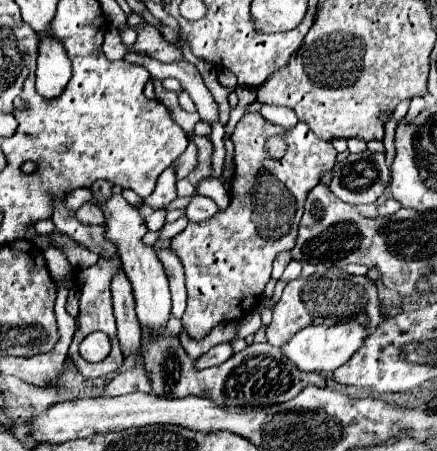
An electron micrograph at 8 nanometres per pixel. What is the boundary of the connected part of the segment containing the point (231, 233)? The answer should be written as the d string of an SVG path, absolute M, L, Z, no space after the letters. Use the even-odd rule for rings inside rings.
M247 114L239 120L231 138L235 142L235 176L231 180L229 206L217 212L209 222L189 222L183 232L171 238L171 246L179 254L187 276L187 308L183 314L183 326L195 340L205 338L217 324L241 320L249 314L249 310L255 310L255 306L261 302L265 284L271 280L271 264L275 256L283 250L291 250L297 240L303 202L309 190L336 163L337 152L332 143L313 136L305 122L298 122L295 128L285 130L281 126L269 124L261 114ZM275 134L285 136L285 142L289 146L283 160L269 160L265 154L265 142Z

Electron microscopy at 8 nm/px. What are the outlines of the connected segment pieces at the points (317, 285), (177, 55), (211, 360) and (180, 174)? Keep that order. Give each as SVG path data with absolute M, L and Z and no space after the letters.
M337 268L327 270L323 276L319 274L313 274L309 278L297 276L293 282L285 286L281 300L273 308L273 322L267 328L267 342L279 346L285 344L289 336L293 336L295 332L309 324L335 326L347 320L357 320L359 324L365 324L369 328L377 328L385 320L379 308L375 282L371 282L367 276L349 276Z
M133 12L127 18L127 24L135 24L137 28L137 42L135 42L137 52L147 52L151 58L157 58L159 62L177 62L183 58L179 48L175 44L169 44L157 28L145 24L145 20L139 14Z
M219 344L197 360L197 368L203 370L203 368L209 368L209 366L219 366L225 360L229 360L231 356L233 356L233 346L231 344Z
M189 142L187 150L175 160L177 166L177 178L187 178L187 174L197 166L197 146Z

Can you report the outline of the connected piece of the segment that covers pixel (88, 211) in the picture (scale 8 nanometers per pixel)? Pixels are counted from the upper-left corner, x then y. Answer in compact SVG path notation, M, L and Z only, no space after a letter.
M85 204L77 210L77 220L83 224L97 224L97 226L105 226L105 216L103 212L93 206L93 204Z

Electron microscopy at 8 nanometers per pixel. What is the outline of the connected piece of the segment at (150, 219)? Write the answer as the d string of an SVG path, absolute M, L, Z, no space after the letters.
M155 210L153 214L149 214L149 216L145 218L145 224L147 224L147 228L149 228L151 232L159 230L159 228L165 224L165 210Z

